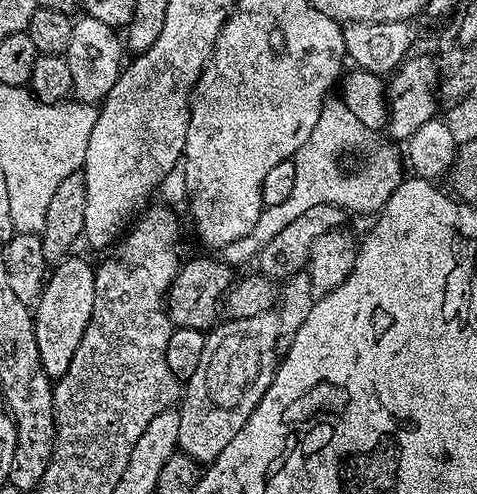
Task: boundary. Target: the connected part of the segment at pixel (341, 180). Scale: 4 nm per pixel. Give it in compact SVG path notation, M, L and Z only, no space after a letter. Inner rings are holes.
M340 97L326 99L323 109L319 113L319 121L315 121L315 129L311 129L311 137L303 141L303 145L293 156L295 165L295 186L291 189L291 197L285 198L279 205L265 207L261 212L259 221L255 226L243 233L239 241L231 241L226 247L220 248L219 255L230 267L237 269L243 263L252 264L263 245L271 242L271 237L276 237L295 217L303 217L307 209L315 205L335 205L345 208L346 212L362 211L369 215L380 212L387 205L391 193L401 184L403 178L403 163L400 158L396 159L389 151L381 151L366 167L353 171L350 175L344 175L337 168L337 158L344 151L349 151L363 136L363 128L359 125L355 113L347 109L347 105ZM401 162L401 163L400 163Z

